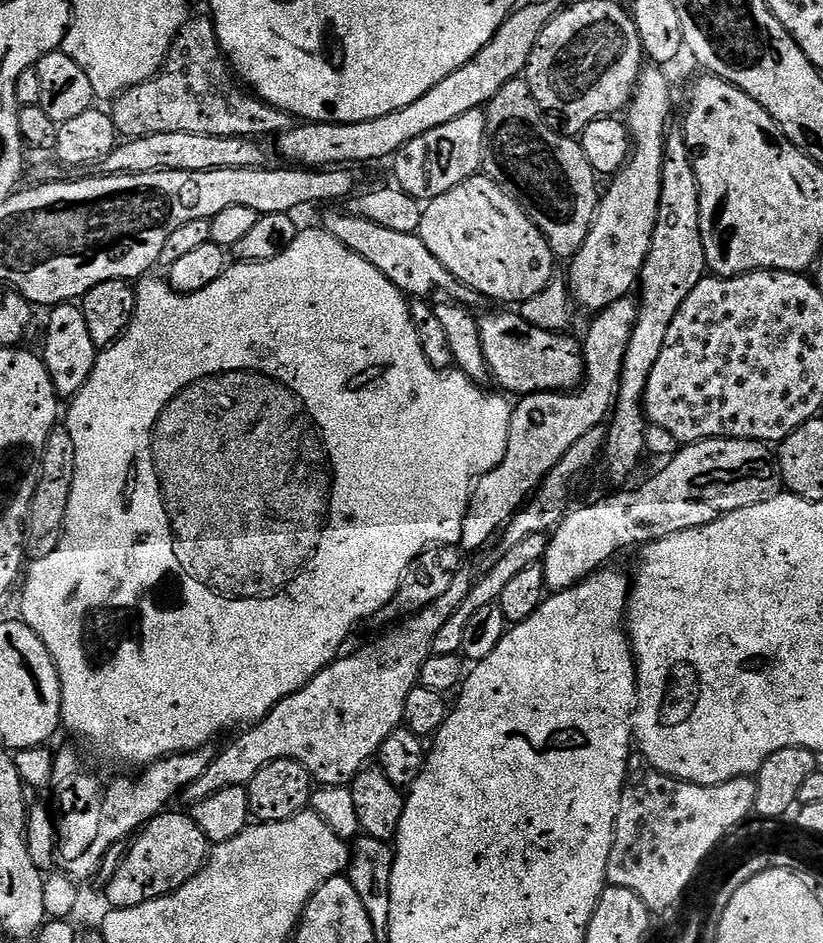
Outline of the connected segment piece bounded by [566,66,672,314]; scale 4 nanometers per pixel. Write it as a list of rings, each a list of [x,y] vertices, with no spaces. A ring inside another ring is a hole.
[[[648,66],[640,74],[632,101],[626,109],[626,127],[630,137],[630,155],[615,176],[607,181],[608,189],[603,189],[600,205],[596,207],[596,217],[586,234],[586,242],[571,257],[566,287],[571,299],[588,314],[601,312],[606,306],[618,302],[618,298],[629,295],[637,287],[640,272],[650,250],[654,226],[658,218],[658,206],[662,194],[662,166],[666,155],[666,137],[669,135],[668,119],[672,116],[672,88],[664,77],[665,69]]]

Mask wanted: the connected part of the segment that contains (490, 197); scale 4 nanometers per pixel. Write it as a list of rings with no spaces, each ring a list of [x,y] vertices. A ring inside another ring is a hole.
[[[483,174],[472,176],[454,186],[454,190],[446,190],[446,194],[438,194],[427,201],[423,209],[418,234],[422,242],[426,242],[430,254],[434,254],[434,258],[438,258],[438,262],[442,262],[442,266],[446,266],[458,282],[475,290],[485,301],[501,300],[504,306],[520,306],[553,283],[552,271],[558,260],[552,255],[548,239],[540,233],[536,223],[522,210],[517,200],[506,195],[502,186],[495,184],[490,177]]]

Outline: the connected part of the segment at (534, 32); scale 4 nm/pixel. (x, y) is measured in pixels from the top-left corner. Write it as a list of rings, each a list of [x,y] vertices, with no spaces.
[[[521,3],[509,16],[506,22],[490,38],[490,42],[466,66],[454,70],[438,86],[426,90],[418,102],[410,102],[410,106],[402,106],[402,110],[394,110],[394,114],[382,114],[382,118],[370,118],[370,122],[354,122],[353,124],[314,124],[300,122],[281,132],[275,141],[280,151],[281,161],[292,166],[303,166],[313,170],[328,170],[333,166],[352,166],[348,164],[368,164],[371,160],[384,160],[395,157],[396,153],[414,142],[414,138],[422,138],[422,134],[430,134],[430,130],[438,130],[438,126],[446,126],[446,122],[454,122],[454,118],[462,118],[475,108],[483,109],[489,100],[506,86],[506,82],[517,79],[523,73],[530,58],[530,50],[534,50],[534,42],[538,42],[538,34],[552,21],[554,8],[548,4]]]

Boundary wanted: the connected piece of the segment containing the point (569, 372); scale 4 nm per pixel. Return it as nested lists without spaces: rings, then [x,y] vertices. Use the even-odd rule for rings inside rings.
[[[500,310],[504,312],[488,312],[483,317],[479,317],[479,326],[480,326],[480,338],[482,340],[482,354],[486,354],[486,366],[490,373],[491,379],[494,381],[497,380],[501,384],[499,387],[503,389],[505,393],[513,394],[512,392],[517,392],[517,397],[523,398],[530,395],[531,392],[567,392],[569,390],[576,390],[583,385],[586,379],[586,371],[584,368],[584,350],[579,339],[576,340],[572,336],[564,336],[568,334],[561,334],[560,332],[551,332],[548,328],[539,328],[534,326],[524,317],[519,311],[516,310]]]

